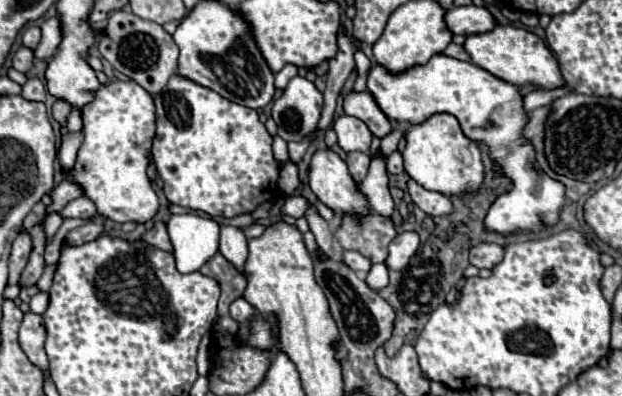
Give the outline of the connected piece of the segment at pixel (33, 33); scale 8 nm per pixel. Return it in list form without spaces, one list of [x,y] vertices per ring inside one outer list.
[[[28,26],[26,32],[24,32],[24,36],[22,36],[22,44],[34,50],[34,48],[38,46],[38,42],[40,42],[40,34],[42,34],[42,32],[40,32],[38,26]]]

